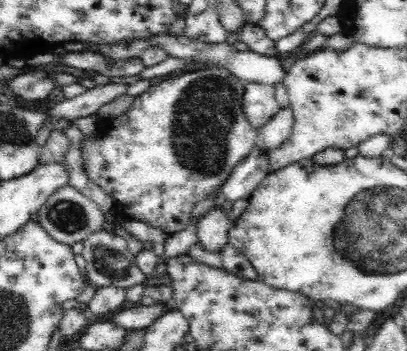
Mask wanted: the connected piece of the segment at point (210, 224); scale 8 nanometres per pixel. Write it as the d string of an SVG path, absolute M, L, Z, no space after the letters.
M218 205L198 218L198 222L196 222L197 237L206 250L220 250L222 246L227 245L226 232L230 227L229 211L230 209L224 209Z

